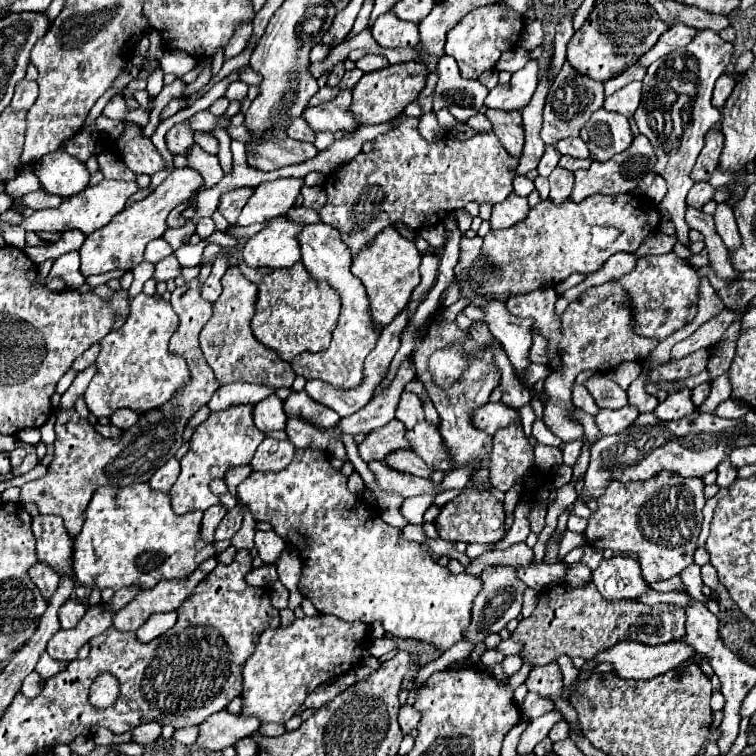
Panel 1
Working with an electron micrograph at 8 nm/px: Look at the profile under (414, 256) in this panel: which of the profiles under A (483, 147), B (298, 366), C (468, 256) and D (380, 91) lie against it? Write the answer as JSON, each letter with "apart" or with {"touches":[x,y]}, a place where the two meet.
{"A":{"touches":[372,239]},"B":{"touches":[365,291]},"C":"apart","D":"apart"}

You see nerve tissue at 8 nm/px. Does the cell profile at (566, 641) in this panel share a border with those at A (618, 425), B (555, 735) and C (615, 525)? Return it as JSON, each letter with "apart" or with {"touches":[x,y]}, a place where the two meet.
{"A":"apart","B":"apart","C":"apart"}

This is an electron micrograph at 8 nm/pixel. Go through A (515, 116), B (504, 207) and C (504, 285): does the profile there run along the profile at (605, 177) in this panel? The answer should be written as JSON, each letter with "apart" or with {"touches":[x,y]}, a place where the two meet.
{"A":"apart","B":"apart","C":{"touches":[598,193]}}

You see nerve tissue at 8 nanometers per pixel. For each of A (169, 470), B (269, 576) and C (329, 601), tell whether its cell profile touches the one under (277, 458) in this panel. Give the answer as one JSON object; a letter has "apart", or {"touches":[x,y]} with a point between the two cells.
{"A":"apart","B":"apart","C":{"touches":[277,470]}}

